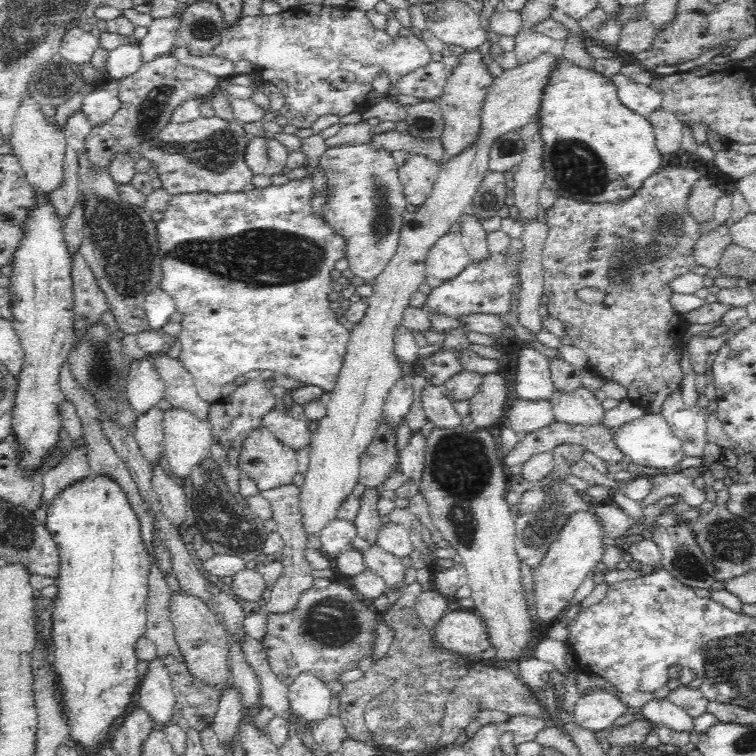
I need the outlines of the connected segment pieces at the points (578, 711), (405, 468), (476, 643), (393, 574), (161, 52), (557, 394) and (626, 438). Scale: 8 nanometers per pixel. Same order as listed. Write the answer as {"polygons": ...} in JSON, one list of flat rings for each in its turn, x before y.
{"polygons":[[[590,689,577,700,572,715,582,728,595,733,610,728,624,712,627,705,614,693]],[[420,430,412,432,407,445,401,450,399,455,399,467,412,484,420,486,424,466,426,466,426,436]],[[451,610,433,629,436,644,461,656,477,659,490,648,490,639,480,615,473,610]],[[370,545,370,550,364,548,362,551,367,569,379,574,388,586,388,590,399,588,400,592,408,585,404,583,405,570,402,559,384,550,380,545]],[[182,6,170,18,153,19,147,28,147,35,139,43,142,51,142,62,149,63,168,55,178,41,178,26]],[[583,385,574,394,565,394,557,389,552,396,551,406,555,420,573,425,591,427,604,420,604,408,595,394]],[[645,413,641,418,627,422,615,429,615,436,618,449,632,459,633,463,648,468,658,470,670,470,680,466,680,461,684,458,682,440,674,436,670,425,662,414,652,415]]]}

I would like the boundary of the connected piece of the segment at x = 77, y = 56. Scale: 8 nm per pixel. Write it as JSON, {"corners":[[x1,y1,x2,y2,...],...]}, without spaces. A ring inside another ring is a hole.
{"corners":[[73,25,65,32,59,53,74,65,81,65,89,62,93,52,99,47,98,44,98,38,94,34]]}

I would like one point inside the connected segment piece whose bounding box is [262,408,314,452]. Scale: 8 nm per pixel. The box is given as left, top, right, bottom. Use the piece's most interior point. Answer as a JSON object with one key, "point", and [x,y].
{"point":[295,434]}

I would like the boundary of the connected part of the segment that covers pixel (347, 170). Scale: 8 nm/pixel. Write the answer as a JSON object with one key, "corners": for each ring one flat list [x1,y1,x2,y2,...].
{"corners":[[371,143,328,147,318,164,331,194,322,206,320,216,336,235,344,237,344,257,354,276,371,282,397,251,404,215,408,214,399,168,389,150,375,148]]}

